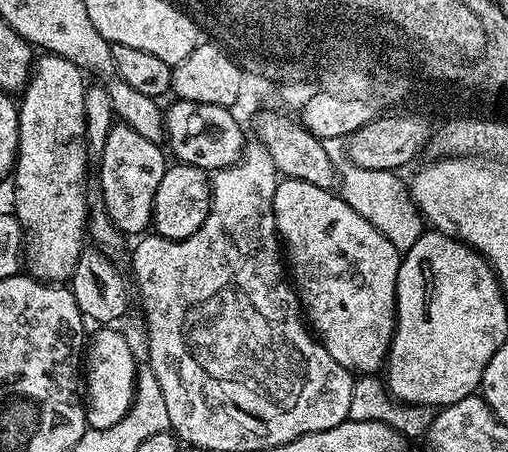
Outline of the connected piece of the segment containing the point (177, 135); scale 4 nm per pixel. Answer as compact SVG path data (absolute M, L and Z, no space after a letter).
M174 100L174 105L164 110L164 144L169 144L168 152L173 152L174 162L199 167L206 171L216 171L233 165L241 156L245 133L239 122L233 118L234 110L224 105L195 103Z

